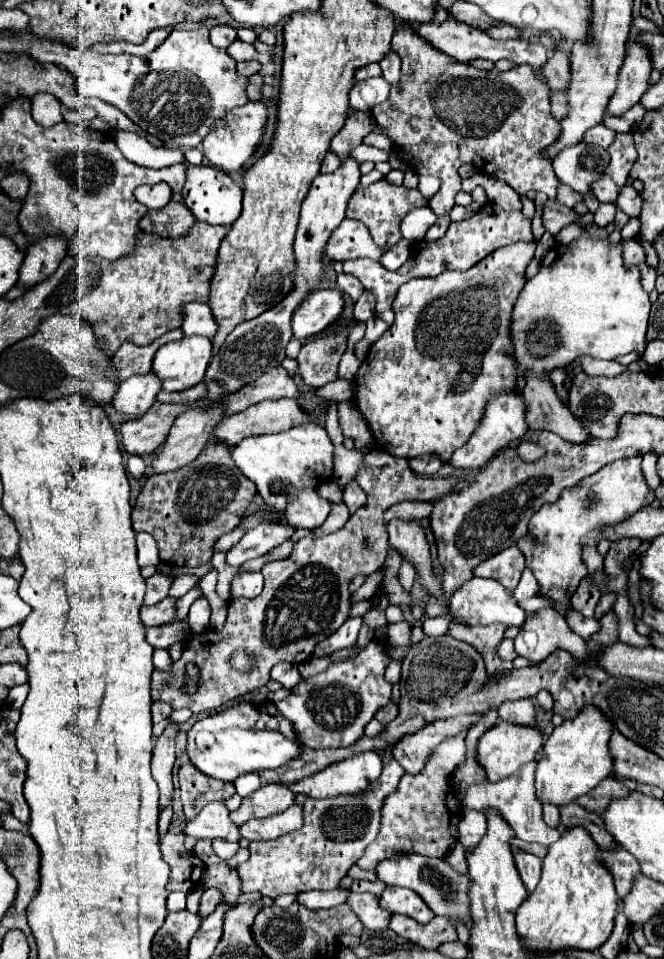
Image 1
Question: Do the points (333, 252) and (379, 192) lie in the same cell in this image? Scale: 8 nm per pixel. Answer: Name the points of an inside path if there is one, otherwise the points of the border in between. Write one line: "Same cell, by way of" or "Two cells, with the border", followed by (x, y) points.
Two cells, with the border (346, 217), (363, 222), (369, 229), (375, 244), (386, 251)

